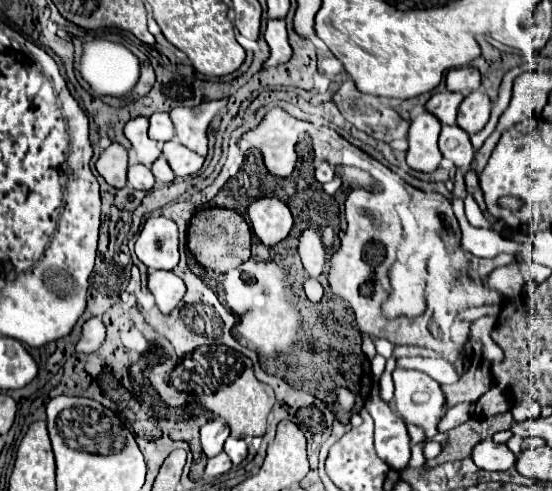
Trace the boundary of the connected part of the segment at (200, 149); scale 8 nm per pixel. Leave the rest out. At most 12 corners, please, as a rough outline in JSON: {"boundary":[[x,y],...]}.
{"boundary":[[227,106],[187,108],[175,118],[175,138],[201,156],[209,152],[209,124]]}

